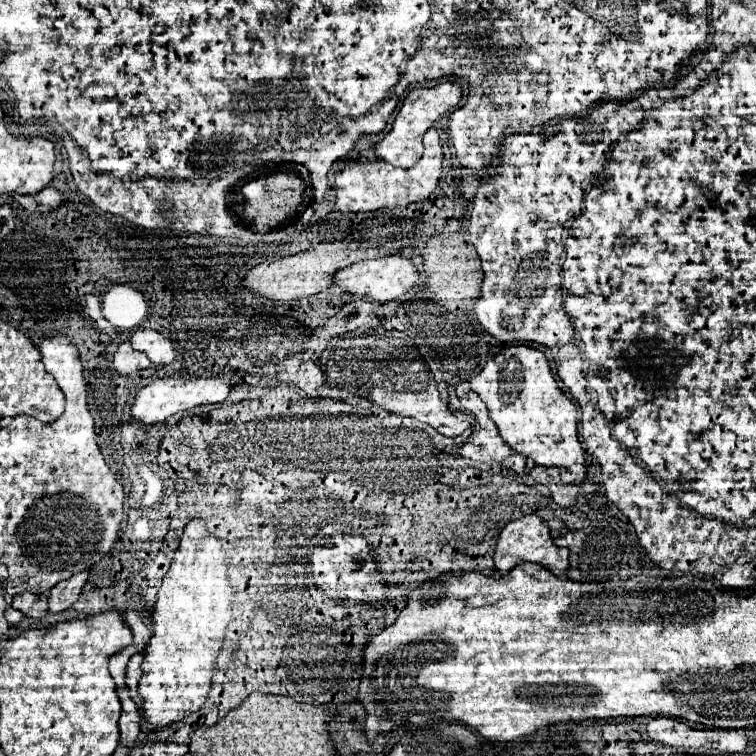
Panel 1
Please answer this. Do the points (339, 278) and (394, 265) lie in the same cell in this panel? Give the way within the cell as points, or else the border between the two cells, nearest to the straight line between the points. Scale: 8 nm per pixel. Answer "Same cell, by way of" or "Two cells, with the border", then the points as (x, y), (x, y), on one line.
Same cell, by way of (344, 282)

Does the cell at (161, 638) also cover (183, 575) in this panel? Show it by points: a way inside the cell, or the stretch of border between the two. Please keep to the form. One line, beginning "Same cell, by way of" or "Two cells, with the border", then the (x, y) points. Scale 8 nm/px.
Same cell, by way of (168, 638), (192, 593)

